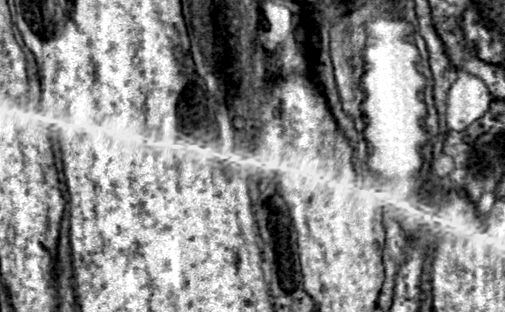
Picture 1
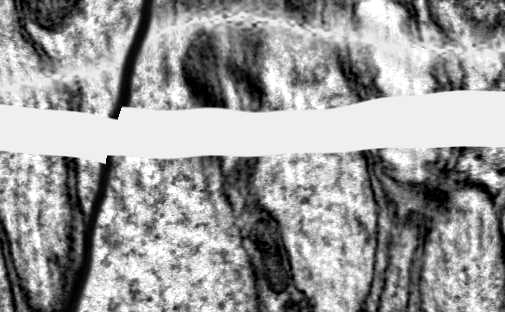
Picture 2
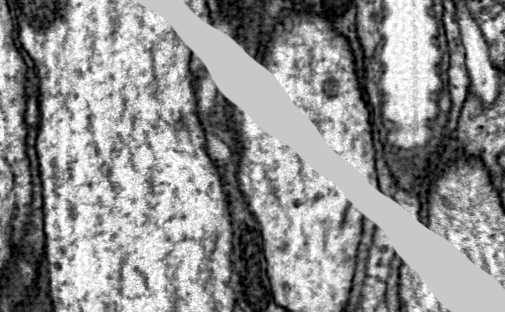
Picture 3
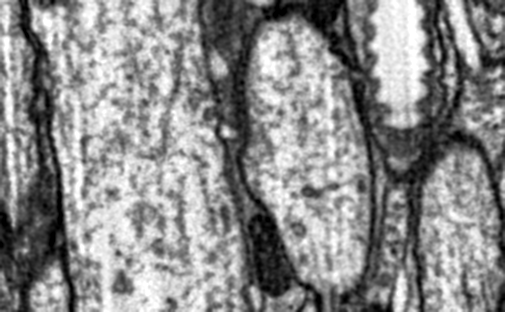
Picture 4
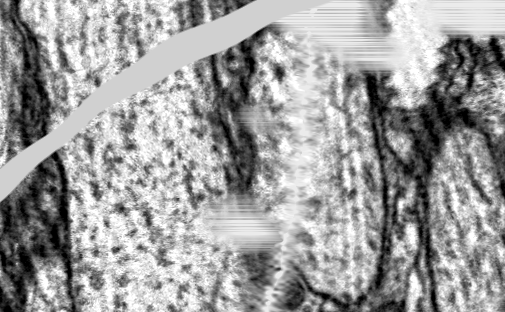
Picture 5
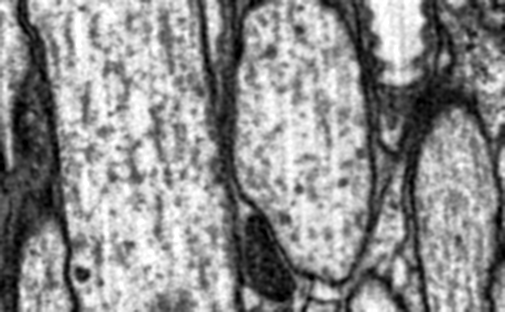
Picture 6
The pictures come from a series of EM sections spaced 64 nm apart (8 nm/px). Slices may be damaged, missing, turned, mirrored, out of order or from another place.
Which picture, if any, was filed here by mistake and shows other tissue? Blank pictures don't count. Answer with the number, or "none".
none

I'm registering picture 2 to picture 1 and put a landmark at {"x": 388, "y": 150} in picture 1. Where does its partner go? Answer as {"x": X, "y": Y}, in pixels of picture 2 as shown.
{"x": 402, "y": 164}

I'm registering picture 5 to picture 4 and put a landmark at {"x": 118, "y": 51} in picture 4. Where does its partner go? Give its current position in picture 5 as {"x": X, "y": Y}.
{"x": 109, "y": 45}

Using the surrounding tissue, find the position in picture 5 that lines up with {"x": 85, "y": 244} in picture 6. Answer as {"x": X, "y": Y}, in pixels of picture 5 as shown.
{"x": 88, "y": 257}

